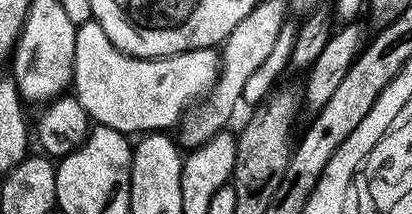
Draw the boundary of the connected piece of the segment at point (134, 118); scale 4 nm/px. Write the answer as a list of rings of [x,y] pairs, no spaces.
[[[91,20],[79,25],[76,32],[72,93],[99,126],[116,128],[127,136],[166,132],[183,121],[182,110],[205,99],[218,81],[219,69],[220,54],[214,48],[189,50],[167,58],[134,58],[118,50],[104,28]]]

